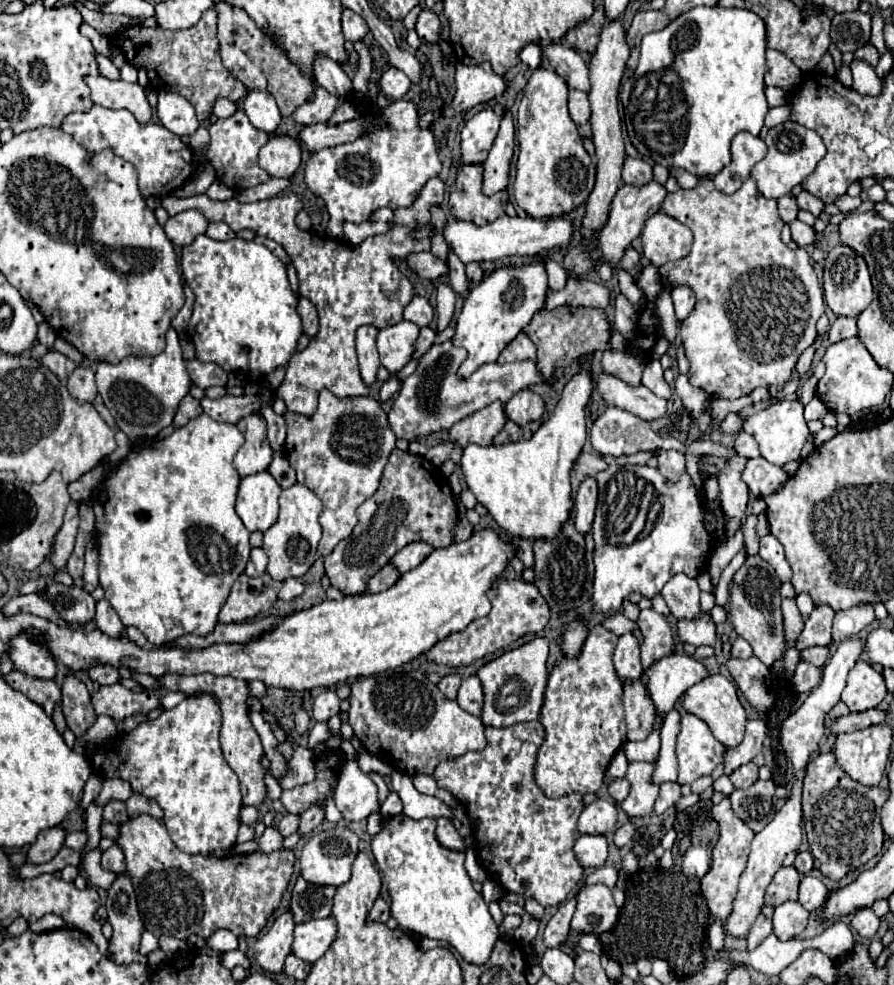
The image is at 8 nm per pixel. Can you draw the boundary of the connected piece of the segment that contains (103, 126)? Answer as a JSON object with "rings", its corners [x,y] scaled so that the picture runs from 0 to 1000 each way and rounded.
{"rings":[[[103,107],[94,115],[74,117],[67,131],[81,137],[96,153],[105,157],[116,151],[125,151],[128,157],[148,165],[154,176],[154,192],[159,200],[186,200],[195,196],[195,192],[201,192],[221,170],[221,155],[199,137],[190,135],[179,125],[157,127],[152,119],[141,111],[128,113],[112,107]]]}

